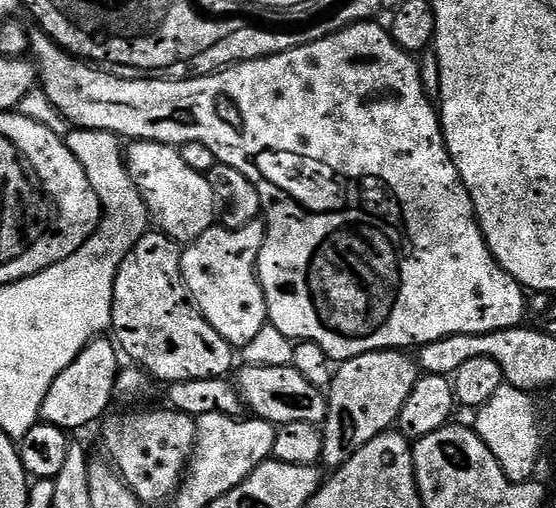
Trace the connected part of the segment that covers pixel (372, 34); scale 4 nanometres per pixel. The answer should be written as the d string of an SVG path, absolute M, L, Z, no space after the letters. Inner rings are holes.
M366 22L364 24L352 24L350 28L344 28L341 32L331 34L327 38L323 38L319 42L311 42L299 46L295 50L287 50L283 54L275 54L271 58L263 58L255 62L243 62L236 64L230 68L225 68L221 72L216 72L210 76L193 76L187 80L171 80L168 78L129 78L133 80L124 80L124 75L114 74L109 70L102 70L100 67L94 66L92 63L78 60L76 56L68 56L63 49L51 43L46 36L40 34L34 35L31 40L31 52L35 59L35 67L39 73L39 88L40 91L45 91L45 96L51 103L57 107L57 112L61 116L66 116L78 129L90 128L91 130L99 130L100 132L114 132L119 138L124 138L129 142L138 140L150 140L151 142L159 142L160 144L172 144L180 146L187 142L203 142L203 146L207 146L207 150L211 150L211 154L215 154L220 163L231 166L235 170L239 170L239 174L243 174L255 186L255 190L259 190L259 202L263 213L263 223L265 225L265 241L259 250L259 258L257 259L257 277L261 283L261 289L265 295L265 305L267 306L267 314L269 315L268 323L275 326L275 330L279 330L279 334L283 334L286 338L294 342L305 341L307 343L315 343L324 350L330 360L340 362L342 360L350 360L356 356L367 354L373 351L383 351L385 349L398 350L413 350L423 344L430 344L436 340L442 340L448 336L458 336L459 334L487 334L488 332L502 332L508 328L520 328L526 323L525 312L527 316L527 292L522 288L521 283L511 274L507 274L507 270L503 270L503 266L491 254L491 250L487 246L485 236L481 233L481 227L477 221L477 211L473 205L471 194L467 190L467 186L463 182L463 178L459 174L459 170L455 166L455 162L449 153L449 147L445 144L445 132L441 128L441 117L438 109L431 101L430 93L425 91L425 83L421 80L421 69L418 61L414 59L410 53L406 52L393 40L390 35L390 29L383 26L380 28L377 22Z

